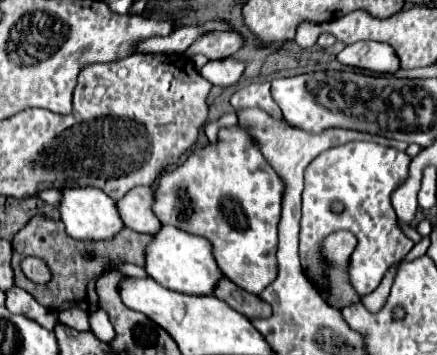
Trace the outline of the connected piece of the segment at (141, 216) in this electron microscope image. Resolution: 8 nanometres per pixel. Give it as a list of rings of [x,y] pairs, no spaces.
[[[136,187],[128,191],[118,201],[118,211],[124,219],[124,225],[138,231],[154,235],[160,231],[162,221],[152,213],[152,201],[154,201],[154,189],[152,187]]]

